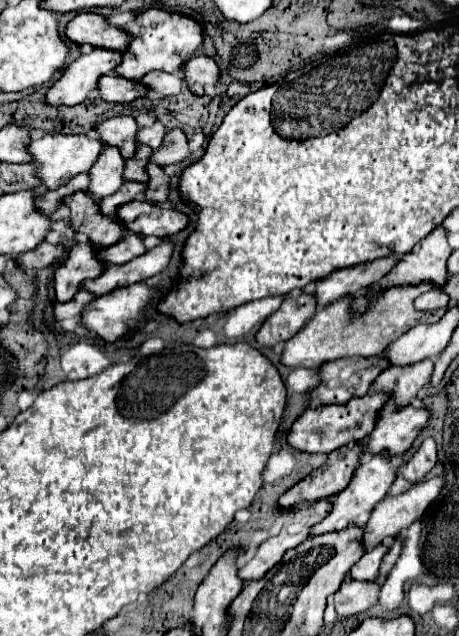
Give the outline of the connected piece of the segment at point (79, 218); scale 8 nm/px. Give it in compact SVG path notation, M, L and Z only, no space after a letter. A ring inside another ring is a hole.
M76 192L68 198L64 198L64 204L72 210L72 224L78 232L88 234L88 238L100 246L106 248L110 244L116 244L124 236L122 224L118 224L114 218L108 218L102 214L98 200L90 198L88 192Z

